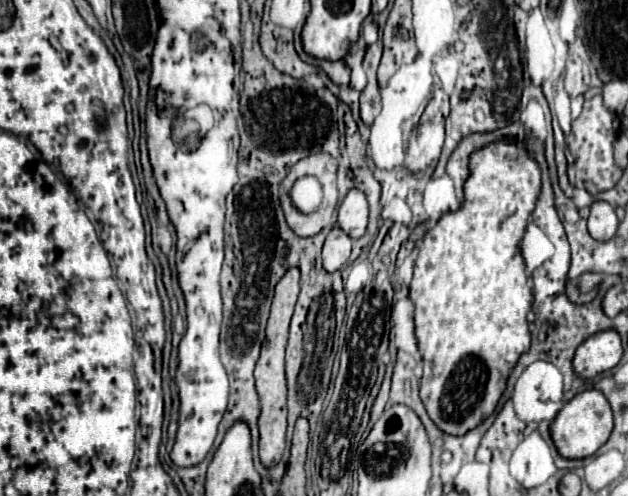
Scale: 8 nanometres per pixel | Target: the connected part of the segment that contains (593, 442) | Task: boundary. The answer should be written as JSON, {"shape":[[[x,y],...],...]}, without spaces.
{"shape":[[[584,390],[576,394],[550,424],[550,436],[558,454],[570,460],[592,456],[602,444],[606,444],[610,432],[612,432],[612,410],[604,394],[598,390]]]}

